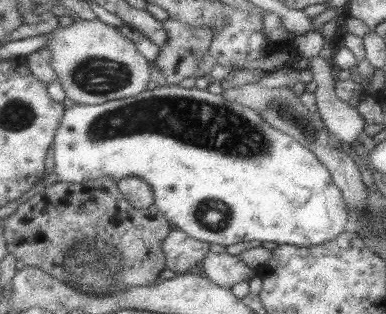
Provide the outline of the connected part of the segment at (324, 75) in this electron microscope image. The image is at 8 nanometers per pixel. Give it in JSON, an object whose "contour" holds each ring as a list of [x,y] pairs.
{"contour":[[[319,55],[311,57],[309,62],[308,69],[314,74],[313,80],[316,82],[316,112],[330,134],[345,145],[350,144],[365,128],[365,121],[355,106],[349,106],[336,95],[332,63]]]}

